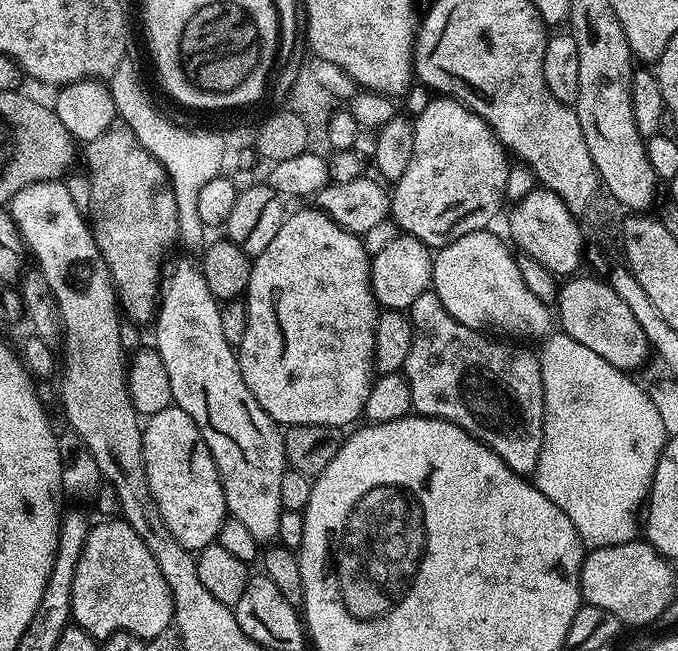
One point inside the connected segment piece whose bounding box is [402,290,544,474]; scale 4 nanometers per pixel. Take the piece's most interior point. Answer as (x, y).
(492, 390)

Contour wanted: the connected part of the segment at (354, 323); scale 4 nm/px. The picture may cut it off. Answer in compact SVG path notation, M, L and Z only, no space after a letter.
M309 206L285 215L270 246L253 259L246 293L246 338L238 346L240 373L262 410L280 426L321 424L343 429L364 416L376 367L374 330L381 309L372 289L370 252L360 240L357 233L347 232L319 208Z

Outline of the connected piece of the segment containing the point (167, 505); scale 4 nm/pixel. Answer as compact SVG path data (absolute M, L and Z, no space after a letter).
M170 406L147 417L143 430L146 478L150 482L150 494L154 494L158 510L162 510L166 530L189 550L216 543L218 530L229 513L215 460L194 418L186 410Z

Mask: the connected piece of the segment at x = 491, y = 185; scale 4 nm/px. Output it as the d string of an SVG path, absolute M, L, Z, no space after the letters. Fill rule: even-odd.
M433 98L425 108L415 117L414 130L414 150L410 157L410 164L406 167L406 172L402 174L400 180L395 181L394 187L391 189L390 195L392 198L391 219L396 219L396 224L401 233L416 236L424 244L428 245L433 250L439 250L446 247L450 242L454 242L458 238L462 238L471 232L482 232L489 227L488 224L500 212L500 203L505 203L506 197L506 174L510 167L510 156L503 144L500 143L493 133L492 128L478 114L474 114L464 104L459 104L456 100L447 98Z

